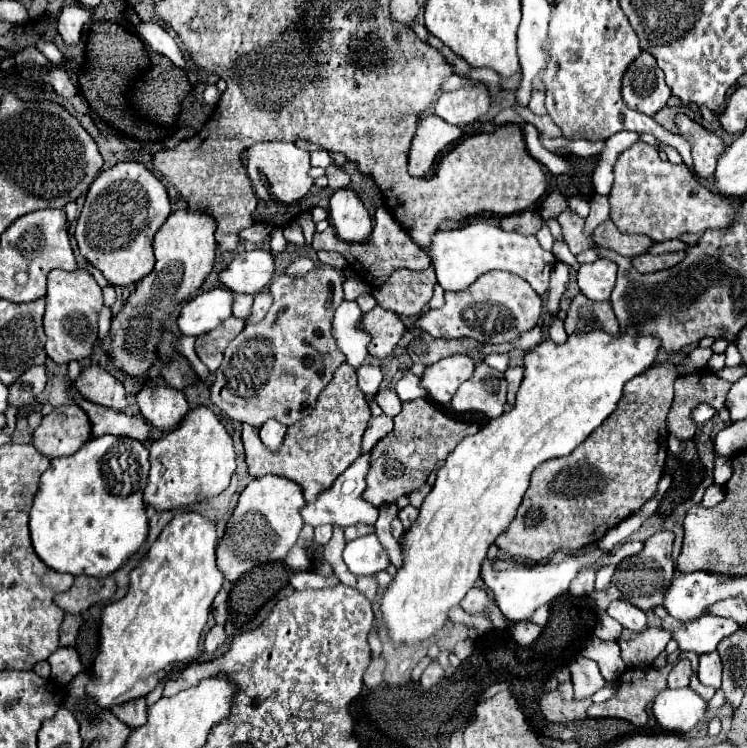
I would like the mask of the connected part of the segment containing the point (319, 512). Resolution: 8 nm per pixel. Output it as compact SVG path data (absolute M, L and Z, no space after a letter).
M363 453L359 459L355 459L355 463L351 463L351 467L347 467L347 471L341 473L337 477L337 481L317 497L315 503L307 503L307 507L303 507L301 515L303 515L303 521L307 525L311 525L311 527L325 525L325 523L339 525L339 527L349 527L349 525L369 525L369 527L373 527L375 525L377 509L363 499L369 455L371 453Z

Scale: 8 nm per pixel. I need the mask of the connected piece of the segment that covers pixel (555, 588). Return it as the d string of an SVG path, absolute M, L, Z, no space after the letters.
M595 549L591 553L575 555L575 557L559 551L547 565L525 565L525 563L517 563L517 561L499 561L499 559L495 563L489 563L485 559L483 569L481 569L481 579L485 581L487 589L495 595L495 601L503 609L503 615L511 623L517 623L521 619L531 619L535 609L539 609L541 605L559 597L561 593L565 593L569 589L571 581L585 567L591 567L593 563L601 561L607 555L609 555L609 551L603 551L603 549Z

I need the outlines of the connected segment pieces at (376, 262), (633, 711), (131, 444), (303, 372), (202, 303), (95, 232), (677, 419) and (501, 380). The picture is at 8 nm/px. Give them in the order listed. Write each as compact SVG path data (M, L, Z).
M383 207L375 211L373 231L371 231L367 243L347 243L347 241L341 241L337 237L337 233L335 233L335 227L327 227L323 233L315 233L313 249L315 251L325 249L325 251L341 253L347 259L347 263L353 269L353 273L359 279L363 279L365 283L373 285L373 287L381 287L391 277L391 273L397 271L397 269L405 267L405 269L413 269L413 271L423 271L431 263L429 255L409 239L409 235L391 219L387 209L383 209Z
M665 665L663 669L637 669L637 667L629 667L623 677L619 679L619 687L617 693L599 705L591 705L587 709L587 715L591 719L601 719L601 717L617 717L617 719L627 719L633 725L647 725L651 719L651 705L655 701L655 695L659 695L659 691L667 689L667 675L673 669L673 665Z
M93 437L71 457L51 459L29 515L31 541L39 559L71 575L107 577L117 571L149 537L143 501L147 473L149 449L131 437Z
M315 267L303 277L279 275L273 279L269 291L273 305L269 313L255 325L247 325L225 349L221 367L215 371L215 383L211 385L211 401L225 411L231 419L261 427L267 419L279 419L287 427L309 415L315 407L315 399L321 389L331 381L335 369L345 361L337 351L331 337L331 319L335 309L345 301L343 277L333 267Z
M215 287L211 291L199 293L191 301L187 301L181 309L181 317L177 321L183 335L199 337L207 331L213 331L233 315L235 293L227 291L227 287Z
M137 161L117 163L91 183L77 221L75 239L81 255L95 265L111 285L133 285L153 271L153 237L169 217L171 205L163 183Z
M703 369L693 375L681 375L675 381L675 399L667 415L669 435L679 439L691 439L695 427L689 421L691 409L699 403L707 403L719 415L725 409L727 391L731 383L717 377L713 371Z
M479 363L469 381L465 381L451 399L451 409L457 413L477 411L495 419L505 409L507 383L503 373Z

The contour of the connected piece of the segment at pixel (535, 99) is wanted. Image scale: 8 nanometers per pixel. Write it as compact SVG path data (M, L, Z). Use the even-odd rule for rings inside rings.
M533 91L533 93L531 93L529 109L531 109L535 115L545 115L545 113L547 113L547 109L545 109L545 95L543 95L543 91Z

